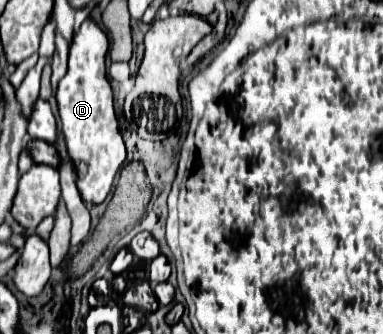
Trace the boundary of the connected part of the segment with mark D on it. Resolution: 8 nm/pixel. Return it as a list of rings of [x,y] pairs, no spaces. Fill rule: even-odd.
[[[88,16],[82,26],[74,32],[70,44],[70,58],[68,58],[68,72],[58,82],[55,98],[58,100],[58,116],[62,134],[68,146],[68,154],[74,164],[76,184],[86,202],[102,202],[114,182],[116,172],[120,170],[126,148],[124,140],[118,130],[118,120],[114,112],[114,96],[112,86],[108,80],[106,70],[106,56],[108,56],[110,40],[106,32]]]

